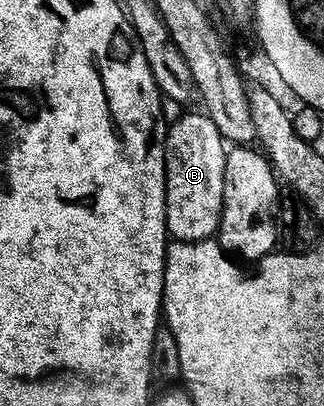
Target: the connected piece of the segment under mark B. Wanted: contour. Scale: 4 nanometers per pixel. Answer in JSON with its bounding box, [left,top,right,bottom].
[164,112,226,242]

